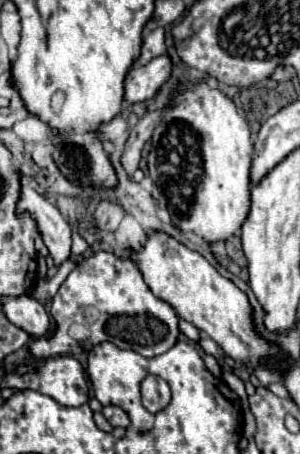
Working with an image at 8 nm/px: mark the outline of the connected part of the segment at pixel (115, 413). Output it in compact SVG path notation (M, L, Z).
M103 406L101 412L109 420L111 426L121 426L121 428L129 426L129 418L127 418L127 414L119 406Z

